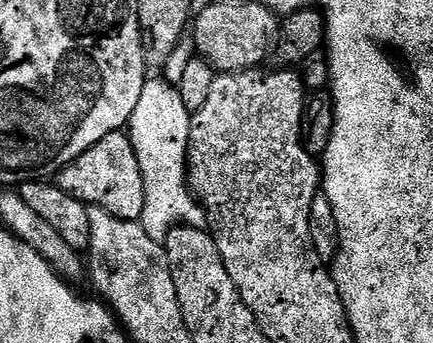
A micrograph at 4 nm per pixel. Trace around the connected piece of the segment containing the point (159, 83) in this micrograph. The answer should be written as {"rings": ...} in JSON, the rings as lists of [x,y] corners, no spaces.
{"rings":[[[149,78],[127,127],[143,174],[144,210],[139,221],[147,236],[162,244],[180,225],[197,229],[204,229],[208,225],[204,207],[194,200],[187,185],[191,118],[192,114],[184,107],[183,98],[179,96],[174,83],[164,78]]]}

